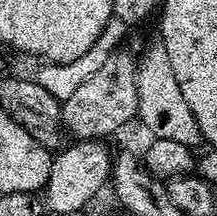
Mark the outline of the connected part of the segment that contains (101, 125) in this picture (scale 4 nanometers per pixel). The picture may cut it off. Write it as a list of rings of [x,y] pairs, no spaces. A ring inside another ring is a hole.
[[[116,49],[83,84],[76,89],[68,99],[61,103],[61,127],[79,141],[103,141],[114,131],[119,131],[130,119],[134,120],[139,114],[137,101],[137,69],[136,56],[131,56],[124,49]]]

